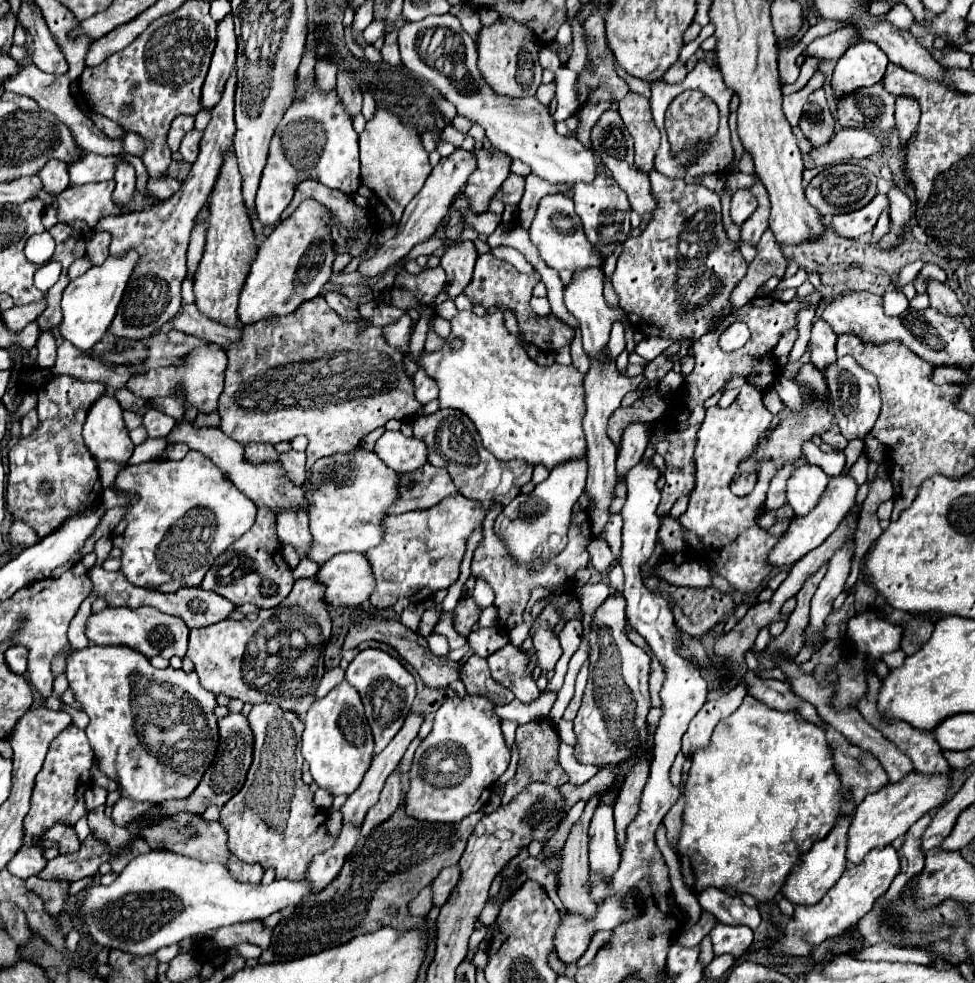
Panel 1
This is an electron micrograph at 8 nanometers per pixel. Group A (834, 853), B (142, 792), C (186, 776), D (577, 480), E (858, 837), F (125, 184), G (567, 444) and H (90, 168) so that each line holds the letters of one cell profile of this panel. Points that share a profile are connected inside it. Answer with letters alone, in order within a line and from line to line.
A
B C
D
E
F
G
H

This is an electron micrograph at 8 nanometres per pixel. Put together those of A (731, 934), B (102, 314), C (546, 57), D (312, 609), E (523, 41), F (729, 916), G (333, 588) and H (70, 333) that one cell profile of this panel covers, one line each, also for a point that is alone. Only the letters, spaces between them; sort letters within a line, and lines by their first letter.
A
B H
C
D
E
F
G

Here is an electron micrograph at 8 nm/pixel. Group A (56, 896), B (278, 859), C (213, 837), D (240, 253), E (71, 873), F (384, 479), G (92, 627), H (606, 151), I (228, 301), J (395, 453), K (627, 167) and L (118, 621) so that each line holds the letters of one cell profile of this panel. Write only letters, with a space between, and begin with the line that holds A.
A
B
C
D I
E
F
G L
H K
J

